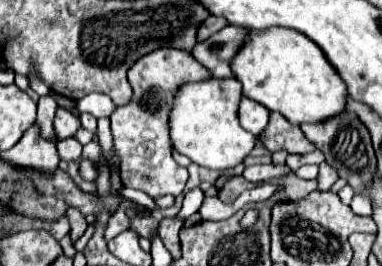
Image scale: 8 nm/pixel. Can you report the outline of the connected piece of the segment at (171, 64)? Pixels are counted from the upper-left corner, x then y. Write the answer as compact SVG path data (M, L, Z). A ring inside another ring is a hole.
M161 47L139 57L127 71L129 85L135 91L131 105L117 107L111 115L111 131L115 153L121 157L121 183L123 187L141 189L151 197L173 193L177 197L187 183L187 169L179 167L171 155L169 141L169 109L173 105L173 93L185 81L205 81L209 71L191 57L189 51Z

